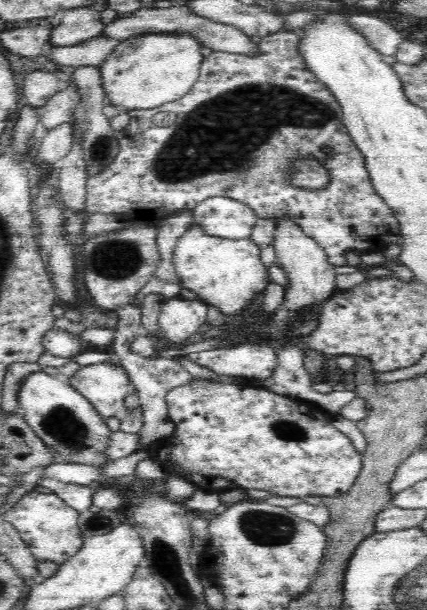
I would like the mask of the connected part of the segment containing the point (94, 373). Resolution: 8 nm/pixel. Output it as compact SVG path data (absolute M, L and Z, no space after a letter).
M116 355L111 362L81 366L67 382L89 399L104 419L116 416L125 407L125 397L135 391Z

